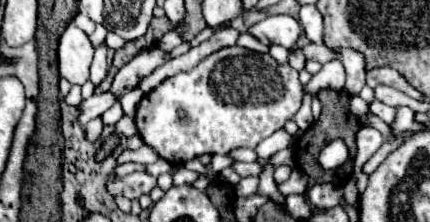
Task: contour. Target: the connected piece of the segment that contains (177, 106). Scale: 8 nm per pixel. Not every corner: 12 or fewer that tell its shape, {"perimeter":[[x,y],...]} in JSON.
{"perimeter":[[229,46],[143,96],[169,164],[257,148],[301,108],[299,72]]}

